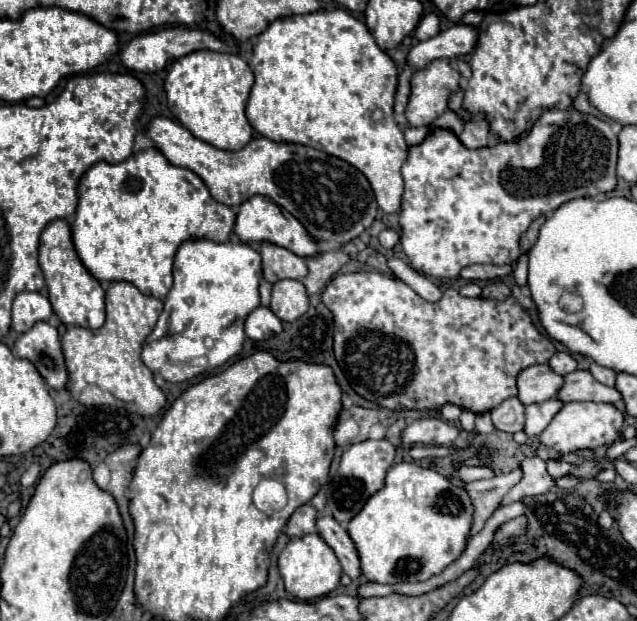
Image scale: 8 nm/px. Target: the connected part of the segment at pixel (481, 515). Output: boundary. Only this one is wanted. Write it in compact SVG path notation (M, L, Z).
M515 468L507 474L499 474L491 480L477 480L477 482L469 482L465 484L471 500L473 500L473 526L471 526L471 536L475 536L477 532L481 532L483 524L487 522L487 518L495 512L495 508L499 506L501 498L509 492L509 488L513 488L519 480L523 478L521 468Z

